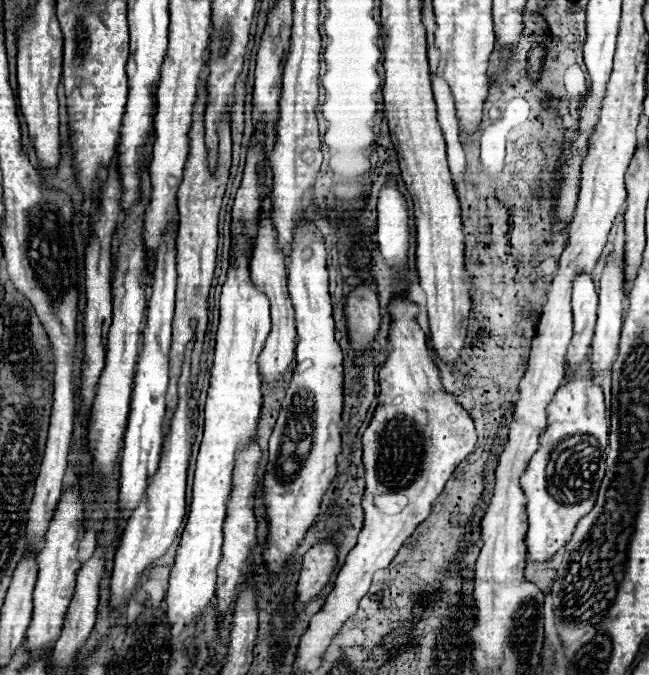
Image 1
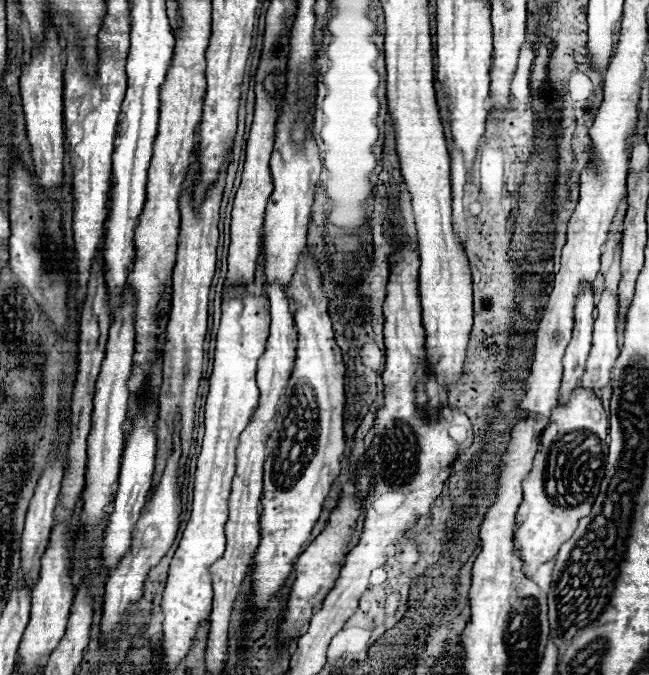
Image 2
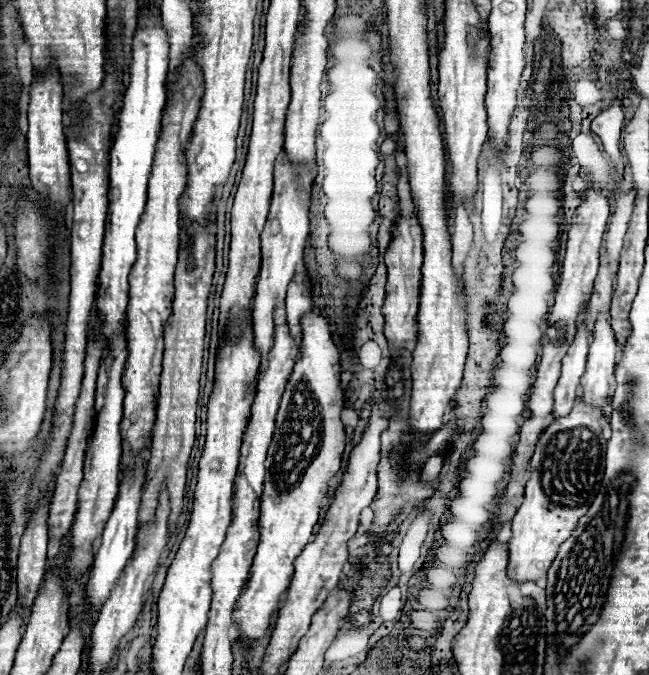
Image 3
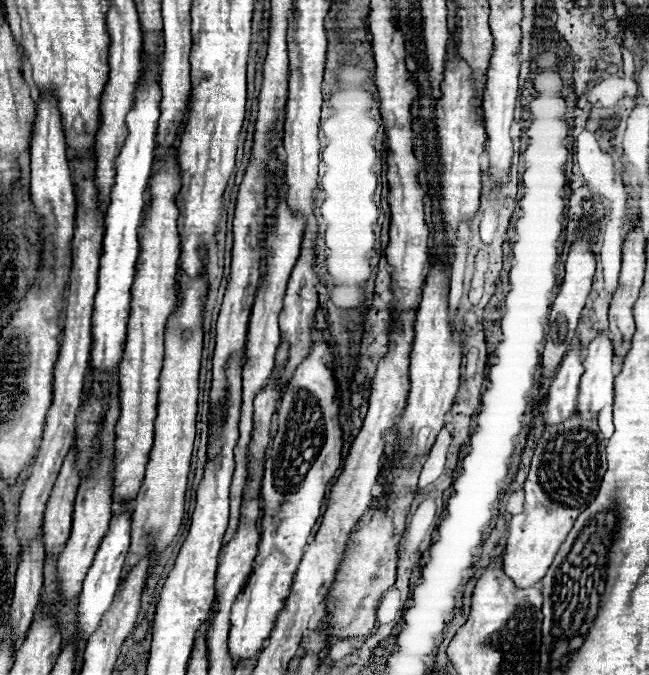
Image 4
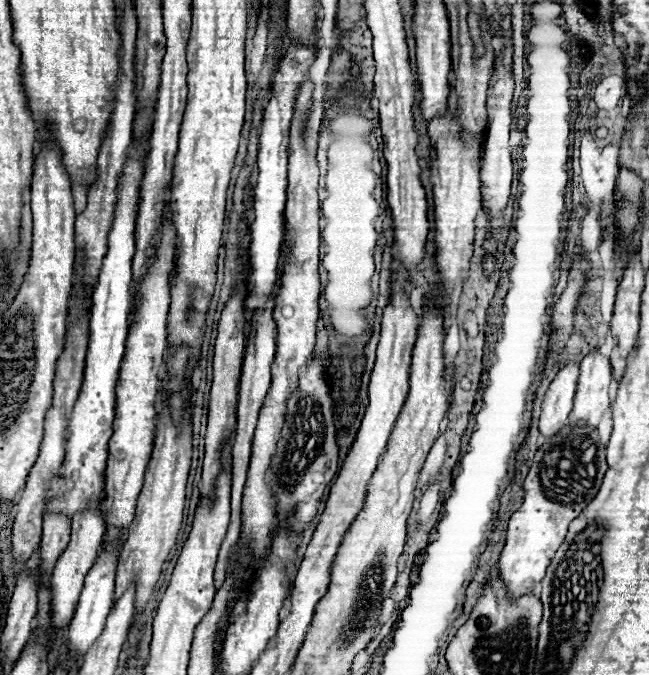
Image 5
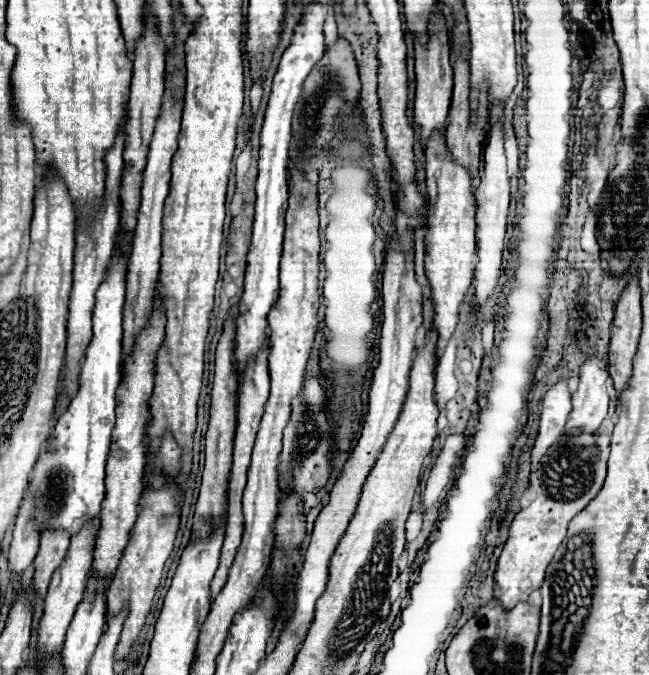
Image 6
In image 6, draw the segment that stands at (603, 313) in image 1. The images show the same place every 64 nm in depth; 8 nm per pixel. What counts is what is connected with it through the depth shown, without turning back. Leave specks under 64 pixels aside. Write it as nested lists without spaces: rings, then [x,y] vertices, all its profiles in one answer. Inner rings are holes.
[[[588,358],[580,366],[580,384],[572,394],[572,412],[566,422],[566,436],[596,432],[608,412],[606,392],[608,368],[600,358]]]

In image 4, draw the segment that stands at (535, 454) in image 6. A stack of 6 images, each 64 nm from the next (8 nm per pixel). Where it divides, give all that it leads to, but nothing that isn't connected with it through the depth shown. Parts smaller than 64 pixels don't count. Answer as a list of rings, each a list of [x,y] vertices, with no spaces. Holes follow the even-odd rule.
[[[574,346],[572,350],[568,350],[564,360],[560,362],[560,370],[548,392],[548,404],[542,416],[544,426],[560,424],[574,412],[576,400],[578,400],[580,376],[584,374],[582,352],[584,350],[580,346]]]

